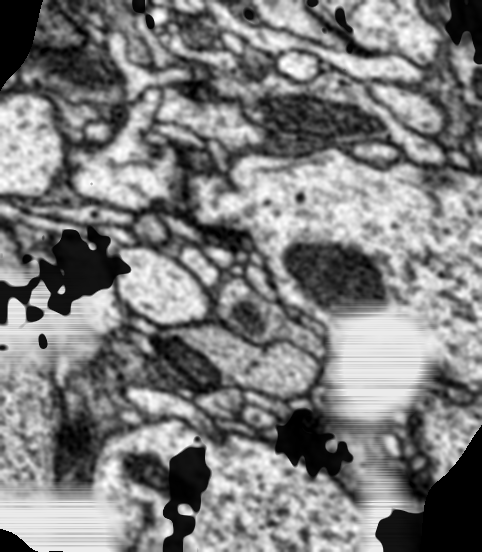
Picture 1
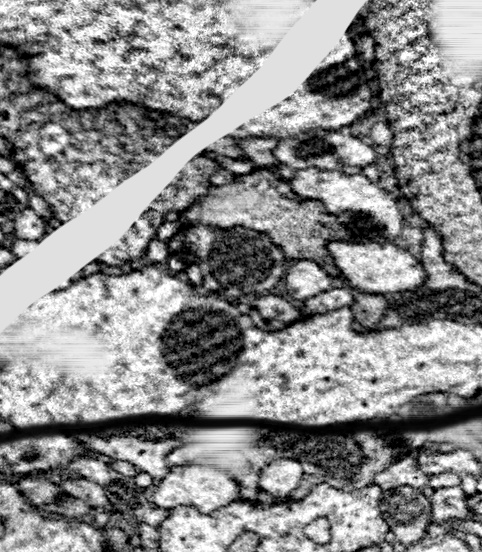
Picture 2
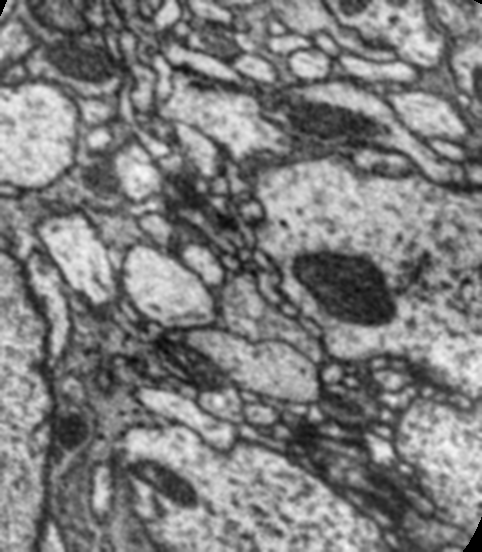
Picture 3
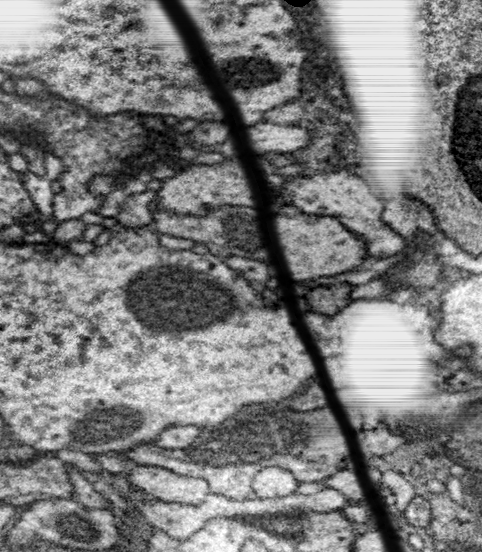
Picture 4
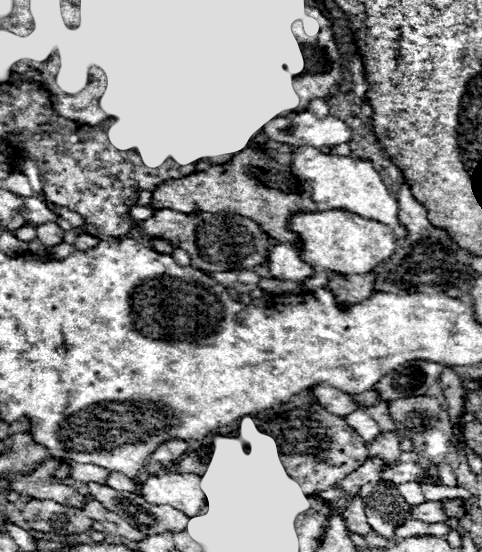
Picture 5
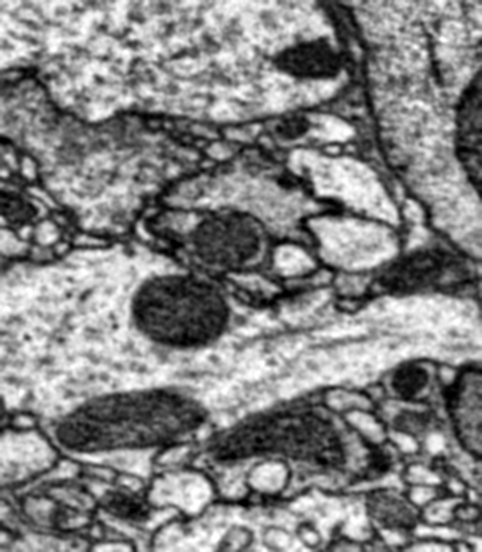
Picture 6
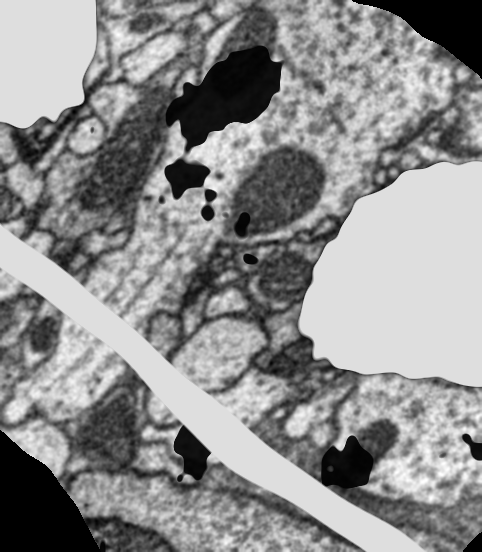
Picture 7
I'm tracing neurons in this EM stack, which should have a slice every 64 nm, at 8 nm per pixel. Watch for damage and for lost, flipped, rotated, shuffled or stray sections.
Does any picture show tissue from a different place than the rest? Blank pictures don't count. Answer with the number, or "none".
none

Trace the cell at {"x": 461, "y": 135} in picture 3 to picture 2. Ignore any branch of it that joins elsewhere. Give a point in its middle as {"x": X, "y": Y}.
{"x": 200, "y": 485}

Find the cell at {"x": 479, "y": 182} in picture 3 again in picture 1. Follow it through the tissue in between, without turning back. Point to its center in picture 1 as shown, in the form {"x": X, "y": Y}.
{"x": 460, "y": 159}

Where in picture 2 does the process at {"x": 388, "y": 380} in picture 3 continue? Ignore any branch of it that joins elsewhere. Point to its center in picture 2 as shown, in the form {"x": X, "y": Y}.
{"x": 30, "y": 227}

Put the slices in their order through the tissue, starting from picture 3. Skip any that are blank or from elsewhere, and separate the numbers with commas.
3, 1, 4, 7, 5, 6, 2

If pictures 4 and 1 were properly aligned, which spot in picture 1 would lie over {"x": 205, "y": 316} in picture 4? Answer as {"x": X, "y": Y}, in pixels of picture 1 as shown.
{"x": 311, "y": 250}

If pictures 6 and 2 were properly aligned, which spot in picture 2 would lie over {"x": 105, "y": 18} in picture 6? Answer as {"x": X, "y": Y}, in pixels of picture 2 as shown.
{"x": 84, "y": 0}

